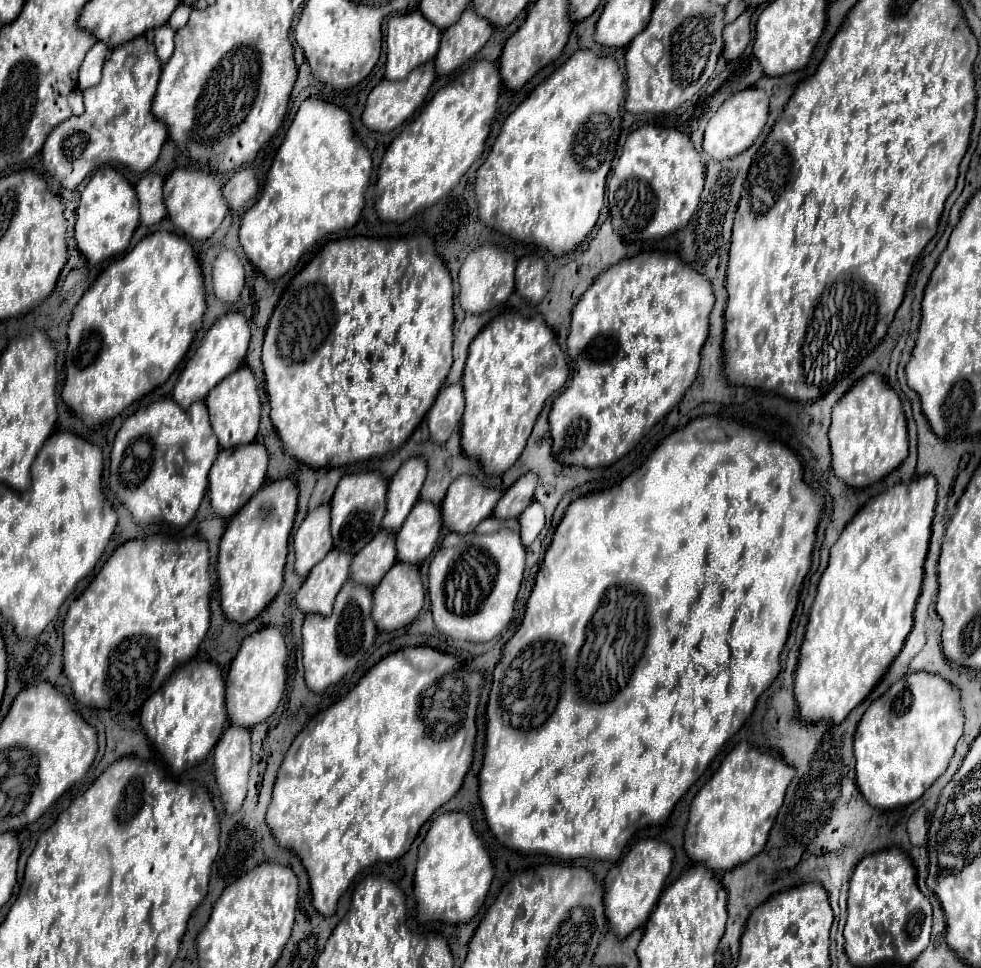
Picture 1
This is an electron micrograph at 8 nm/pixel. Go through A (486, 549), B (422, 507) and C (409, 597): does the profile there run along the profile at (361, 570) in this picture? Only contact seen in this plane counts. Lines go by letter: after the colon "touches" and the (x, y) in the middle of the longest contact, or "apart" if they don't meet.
A: apart
B: touches (396, 548)
C: touches (384, 575)

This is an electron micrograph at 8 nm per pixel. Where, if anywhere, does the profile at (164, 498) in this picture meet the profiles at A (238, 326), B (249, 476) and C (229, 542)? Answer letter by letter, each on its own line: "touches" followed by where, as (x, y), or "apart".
A: touches (188, 406)
B: touches (210, 469)
C: apart

